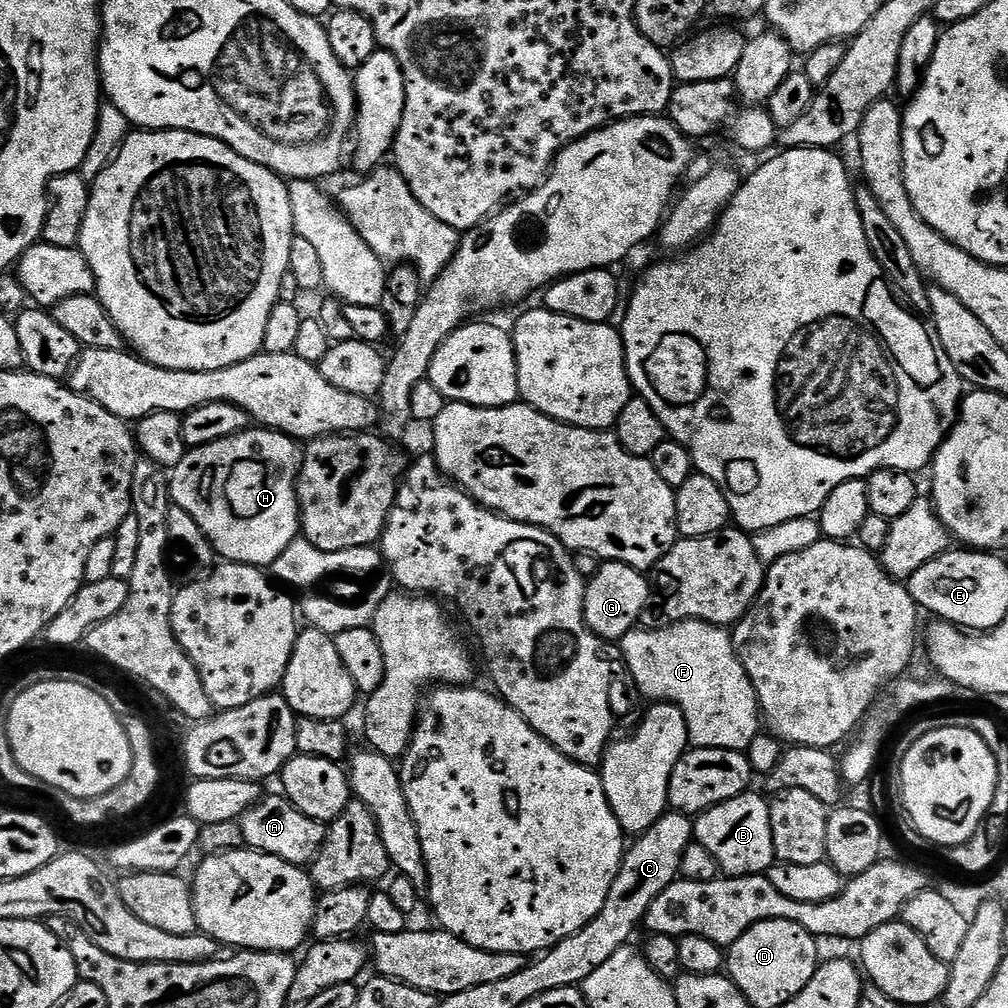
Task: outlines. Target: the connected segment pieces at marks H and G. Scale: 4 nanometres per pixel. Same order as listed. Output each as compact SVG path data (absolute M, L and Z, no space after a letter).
M249 427L246 432L185 451L182 462L170 472L173 505L198 522L217 557L234 564L270 566L301 531L296 497L301 459L301 445L285 432Z
M617 560L599 566L596 577L589 579L584 589L584 620L601 640L620 642L640 624L640 615L650 603L650 580L641 569L631 568Z

